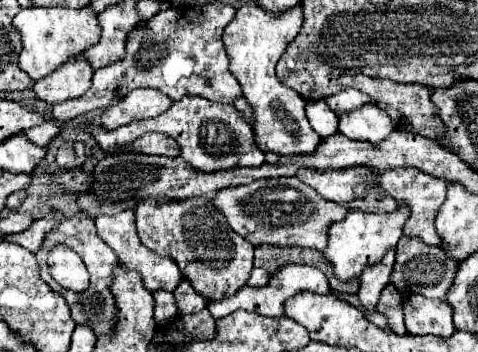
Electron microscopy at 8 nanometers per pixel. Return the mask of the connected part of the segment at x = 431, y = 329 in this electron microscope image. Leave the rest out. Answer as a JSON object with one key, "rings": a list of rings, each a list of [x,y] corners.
{"rings":[[[408,294],[402,300],[406,330],[410,334],[434,334],[434,336],[452,336],[456,332],[452,322],[452,306],[446,300],[430,300],[420,294]]]}

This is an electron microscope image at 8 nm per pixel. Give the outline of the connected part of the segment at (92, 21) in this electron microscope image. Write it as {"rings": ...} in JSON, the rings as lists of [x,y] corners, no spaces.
{"rings":[[[86,6],[80,10],[68,8],[22,8],[14,16],[14,28],[22,36],[22,52],[18,64],[32,80],[40,80],[68,58],[84,52],[100,38],[100,24],[96,14]]]}

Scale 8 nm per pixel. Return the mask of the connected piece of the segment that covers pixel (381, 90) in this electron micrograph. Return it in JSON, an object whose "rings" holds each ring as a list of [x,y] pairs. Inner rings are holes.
{"rings":[[[344,74],[344,76],[340,76],[338,84],[358,88],[360,92],[366,92],[368,96],[376,98],[378,106],[382,110],[386,110],[386,114],[392,118],[392,122],[394,122],[394,126],[398,130],[414,132],[414,134],[420,134],[420,136],[426,136],[426,138],[432,138],[432,140],[436,140],[444,132],[444,126],[436,118],[434,104],[430,102],[430,90],[426,86],[422,86],[422,84],[400,84],[400,82],[392,82],[392,80],[368,78],[364,74],[356,74],[356,76]]]}

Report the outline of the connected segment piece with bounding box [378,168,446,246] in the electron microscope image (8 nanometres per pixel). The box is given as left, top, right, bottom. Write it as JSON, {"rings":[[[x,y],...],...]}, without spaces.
{"rings":[[[394,168],[380,174],[378,186],[384,194],[392,196],[398,204],[406,204],[410,210],[410,216],[404,226],[404,236],[418,236],[430,246],[442,246],[442,240],[434,228],[434,218],[440,208],[440,204],[446,198],[446,180],[428,176],[426,172],[418,172],[418,168]]]}

